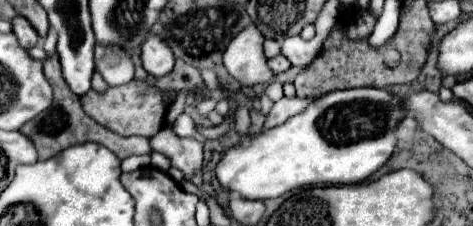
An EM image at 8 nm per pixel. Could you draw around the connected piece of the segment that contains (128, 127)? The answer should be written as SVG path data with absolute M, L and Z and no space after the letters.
M133 80L129 84L109 88L105 94L89 90L81 98L81 102L83 102L83 110L93 120L97 120L105 128L113 130L115 134L121 134L121 136L137 134L137 136L151 138L165 124L165 100L163 100L163 96L167 96L167 94L175 94L175 92L161 92L161 90L149 86L149 84L141 82L141 80Z

